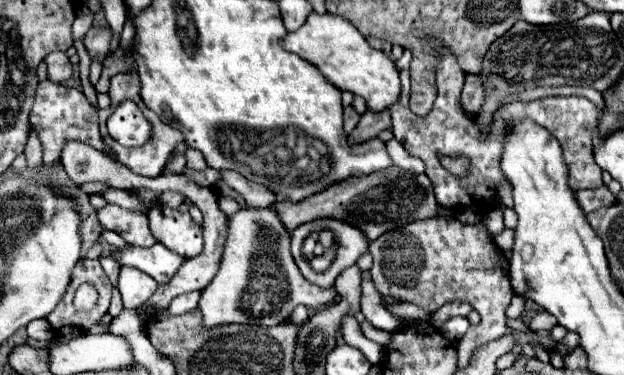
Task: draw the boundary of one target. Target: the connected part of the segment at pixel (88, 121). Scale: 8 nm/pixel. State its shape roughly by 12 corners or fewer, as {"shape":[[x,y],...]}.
{"shape":[[40,82],[30,124],[46,164],[64,140],[102,152],[96,108],[82,92]]}

